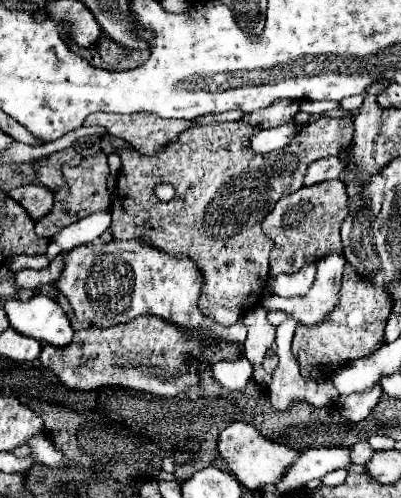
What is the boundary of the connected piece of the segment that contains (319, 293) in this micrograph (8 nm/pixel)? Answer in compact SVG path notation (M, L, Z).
M331 251L327 253L321 261L317 261L317 275L315 275L315 281L309 289L307 295L303 297L279 297L279 295L269 295L261 301L261 307L265 311L283 311L287 313L287 317L291 317L295 323L299 325L305 325L305 327L315 327L319 325L321 321L325 321L325 317L329 317L329 313L337 307L339 303L339 291L341 291L341 277L343 277L343 269L345 269L345 255L339 253L339 251Z

